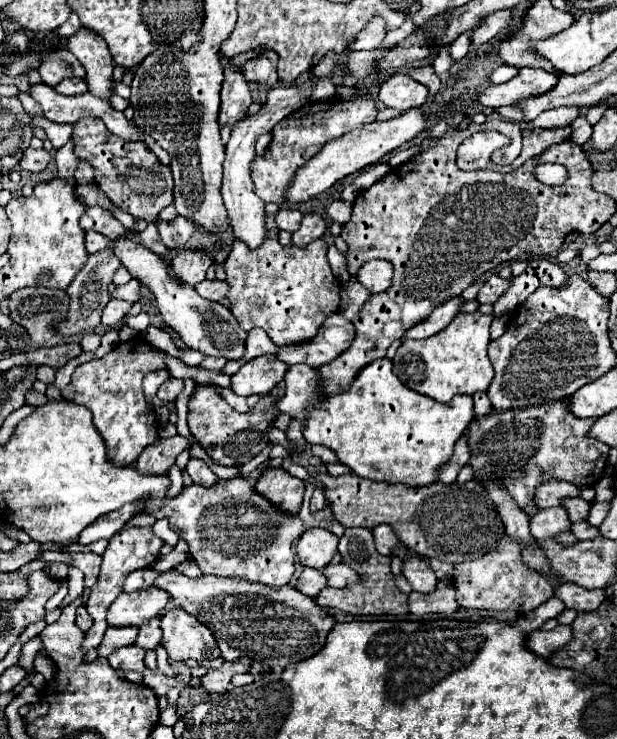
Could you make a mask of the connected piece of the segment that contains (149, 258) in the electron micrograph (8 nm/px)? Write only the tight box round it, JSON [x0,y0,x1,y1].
[115,239,247,361]

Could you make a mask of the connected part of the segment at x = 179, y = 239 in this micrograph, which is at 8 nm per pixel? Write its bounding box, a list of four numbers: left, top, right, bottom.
[157,217,195,251]

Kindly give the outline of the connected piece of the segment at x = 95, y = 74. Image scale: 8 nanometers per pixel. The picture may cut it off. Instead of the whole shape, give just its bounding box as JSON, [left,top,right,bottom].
[67,27,113,99]

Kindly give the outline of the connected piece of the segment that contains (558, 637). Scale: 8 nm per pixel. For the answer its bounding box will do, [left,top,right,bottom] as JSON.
[525,625,571,659]

